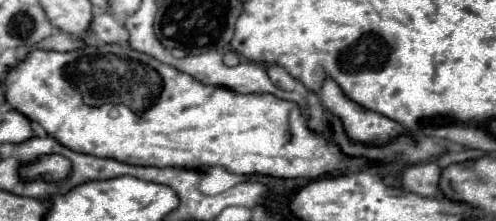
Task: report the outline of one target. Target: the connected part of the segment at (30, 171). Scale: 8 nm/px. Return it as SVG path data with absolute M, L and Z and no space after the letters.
M45 155L39 161L35 161L33 165L21 167L21 177L23 179L35 179L35 177L43 175L45 179L57 181L57 179L67 177L69 169L71 169L71 165L69 165L69 161L65 157L61 157L61 155Z

